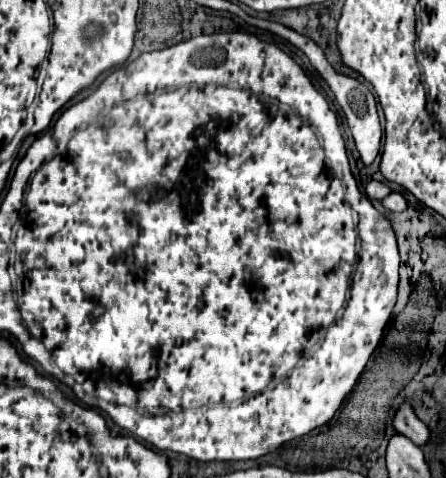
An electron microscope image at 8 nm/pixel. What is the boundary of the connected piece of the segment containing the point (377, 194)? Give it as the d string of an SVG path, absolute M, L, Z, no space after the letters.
M369 181L365 191L367 191L367 195L371 199L383 199L383 197L387 197L391 193L391 189L385 183L381 183L381 181Z

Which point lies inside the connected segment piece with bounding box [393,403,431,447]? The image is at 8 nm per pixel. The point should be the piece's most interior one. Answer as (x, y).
(406, 423)

